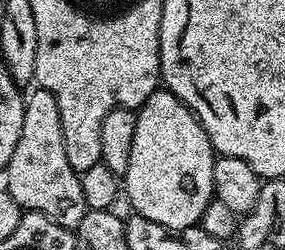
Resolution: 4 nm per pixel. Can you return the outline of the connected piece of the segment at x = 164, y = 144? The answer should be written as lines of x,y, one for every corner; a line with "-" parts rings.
158,87
150,97
148,97
140,109
136,110
137,122
135,123
135,139
131,139
131,155
127,159
127,171
123,175
123,193
129,196
129,205
136,216
143,219
151,219
151,223
159,223
168,229
186,229
192,225
198,224
203,215
203,211
208,207
209,202
214,200
213,196
213,159
215,150
213,144
209,141
209,137
205,133
204,127
197,122
197,116
179,100
176,95
170,93
164,87

